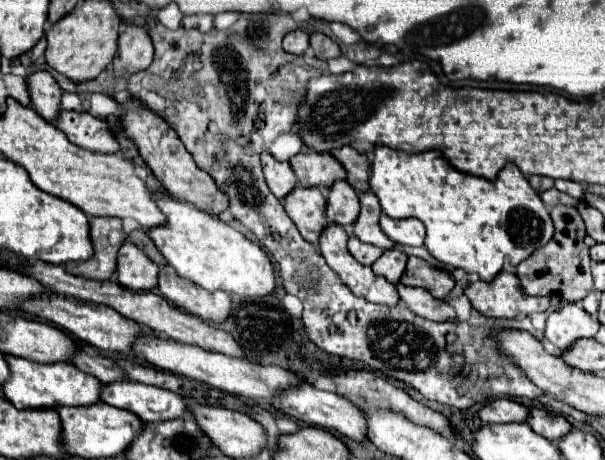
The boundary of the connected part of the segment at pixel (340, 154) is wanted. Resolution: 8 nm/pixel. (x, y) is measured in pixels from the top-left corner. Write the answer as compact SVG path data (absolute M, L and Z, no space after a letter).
M342 147L332 151L332 155L344 165L344 169L348 171L348 183L358 191L358 193L366 193L368 189L368 169L370 169L370 159L368 155L356 153L352 147Z

